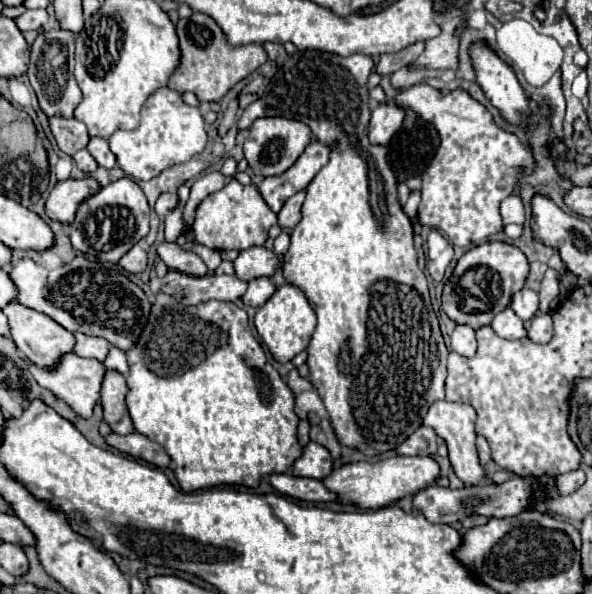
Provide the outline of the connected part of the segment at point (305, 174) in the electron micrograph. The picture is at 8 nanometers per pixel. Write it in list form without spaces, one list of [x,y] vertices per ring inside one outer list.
[[[312,139],[302,157],[298,157],[298,161],[290,169],[286,169],[278,177],[264,177],[260,181],[258,191],[274,213],[282,209],[288,197],[308,187],[308,183],[322,169],[322,165],[328,163],[328,151],[330,151],[328,147]]]

